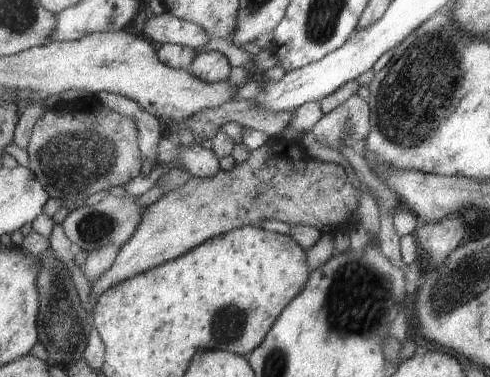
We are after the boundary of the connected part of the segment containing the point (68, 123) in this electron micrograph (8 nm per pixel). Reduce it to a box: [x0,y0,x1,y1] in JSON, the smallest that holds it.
[28,98,144,201]

